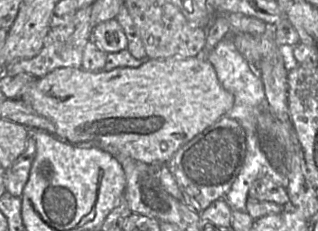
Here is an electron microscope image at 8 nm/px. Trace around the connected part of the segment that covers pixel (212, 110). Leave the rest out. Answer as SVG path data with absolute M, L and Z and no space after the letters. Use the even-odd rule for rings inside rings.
M197 54L196 56L183 57L171 56L156 59L150 59L139 67L116 67L110 71L91 72L83 68L60 67L54 69L43 77L28 85L29 87L22 89L20 99L29 104L39 115L52 121L56 127L58 138L70 143L79 143L86 141L95 141L100 144L102 149L111 155L125 155L133 159L149 163L149 164L166 164L174 153L184 144L189 142L197 134L201 133L208 126L225 116L234 104L234 95L226 90L220 83L215 68L206 58Z

